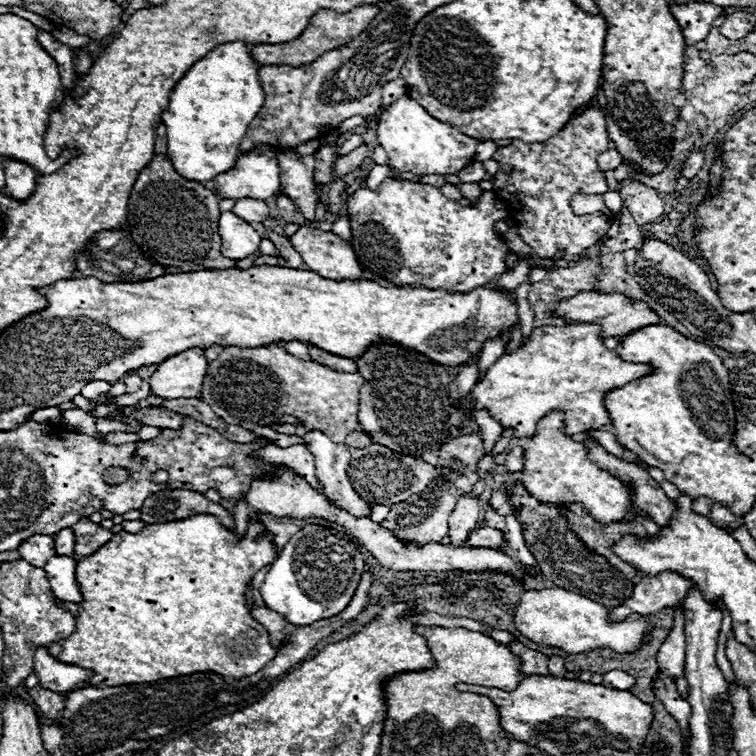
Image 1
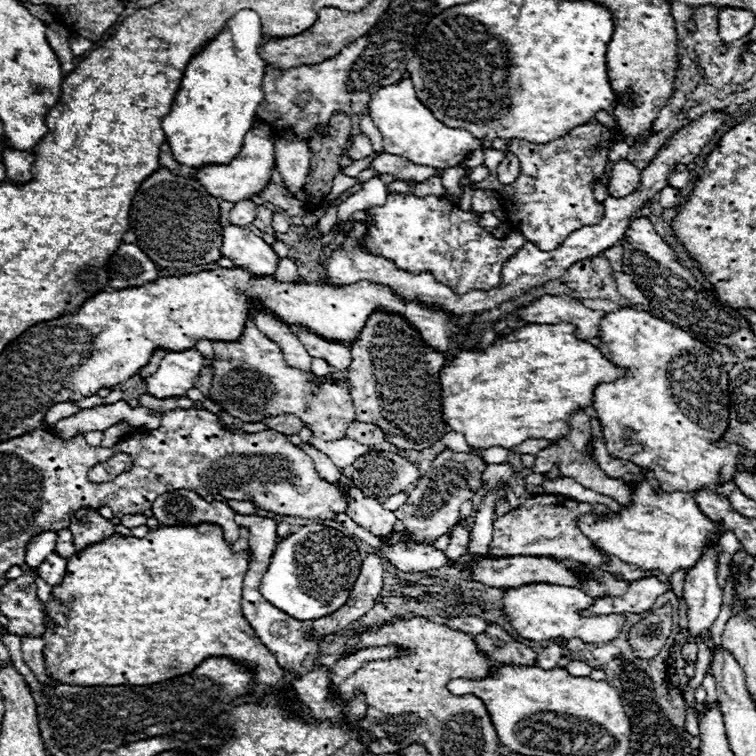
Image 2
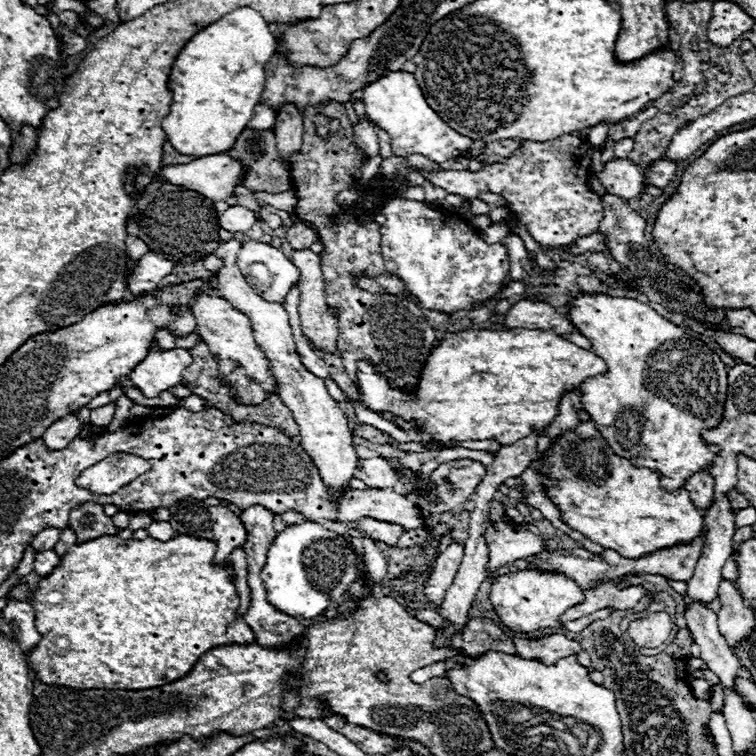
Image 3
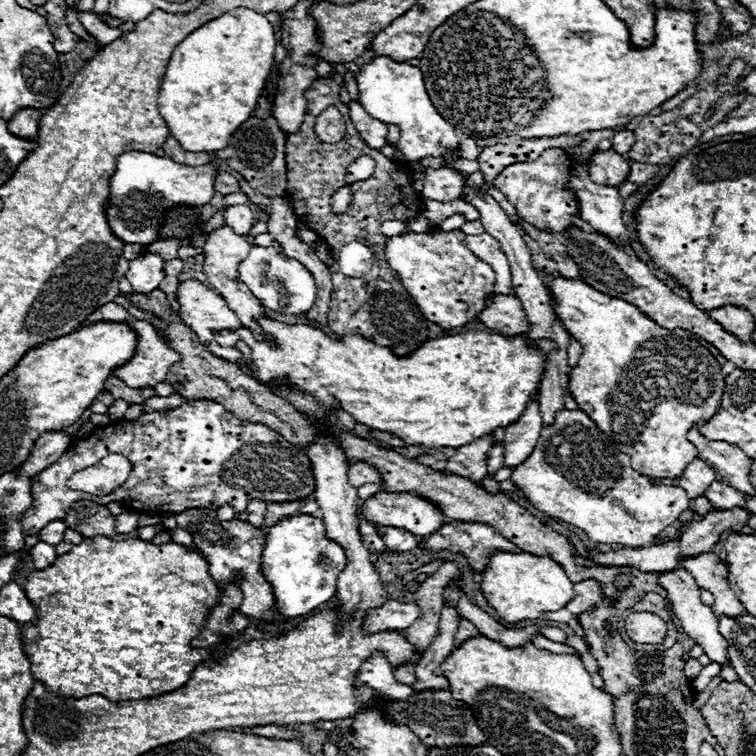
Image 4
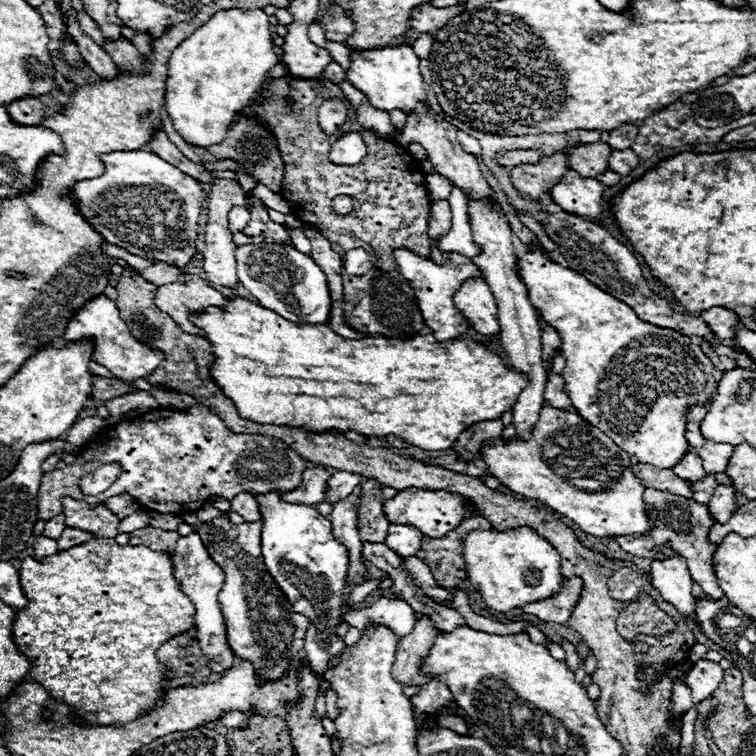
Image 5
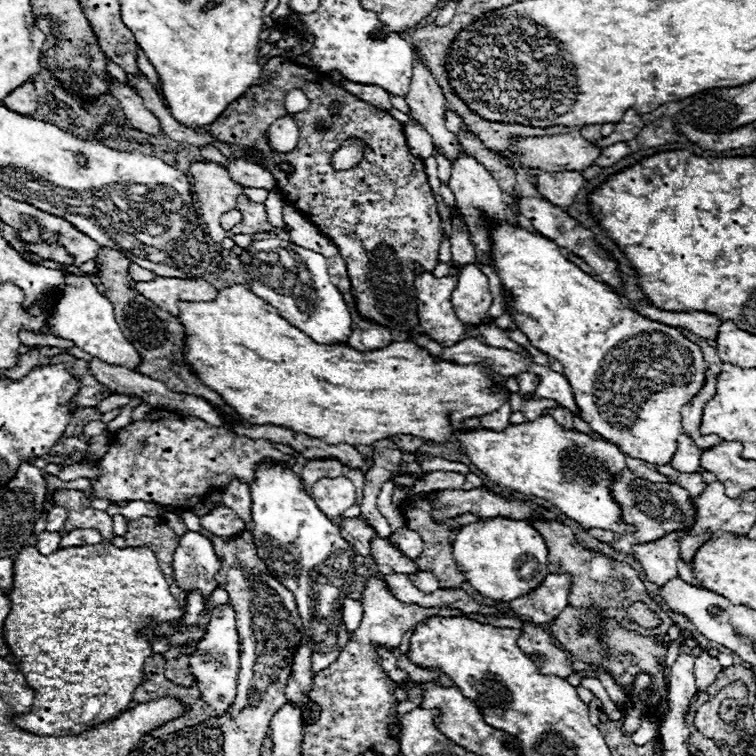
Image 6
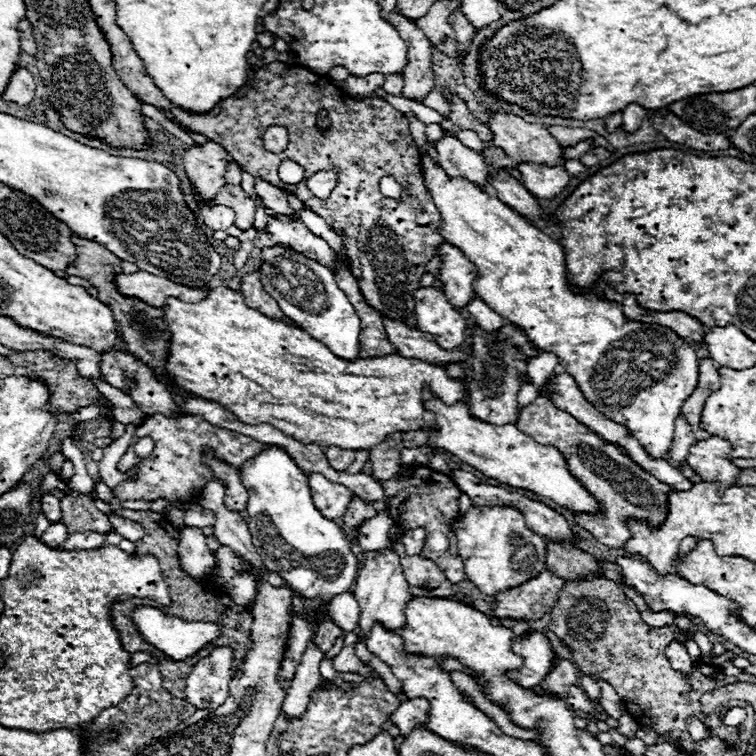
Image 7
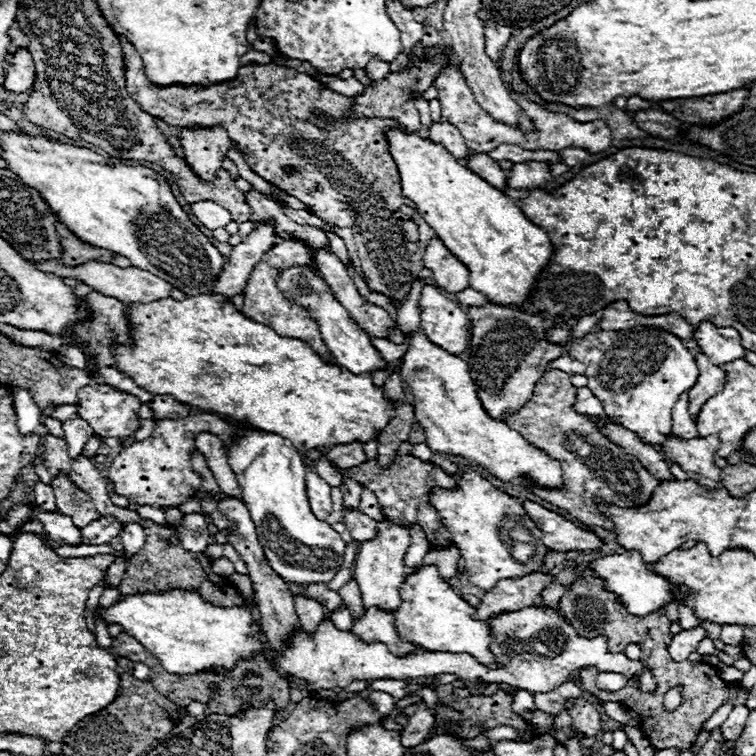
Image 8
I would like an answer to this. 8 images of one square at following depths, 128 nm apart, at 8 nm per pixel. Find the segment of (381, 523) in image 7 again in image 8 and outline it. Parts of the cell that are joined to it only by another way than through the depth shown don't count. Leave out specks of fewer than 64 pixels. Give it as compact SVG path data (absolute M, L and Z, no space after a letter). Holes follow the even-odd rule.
M344 508L342 522L346 522L344 526L352 534L352 538L358 542L372 540L376 534L376 520L372 520L370 516L366 516L364 512L360 512L356 508Z

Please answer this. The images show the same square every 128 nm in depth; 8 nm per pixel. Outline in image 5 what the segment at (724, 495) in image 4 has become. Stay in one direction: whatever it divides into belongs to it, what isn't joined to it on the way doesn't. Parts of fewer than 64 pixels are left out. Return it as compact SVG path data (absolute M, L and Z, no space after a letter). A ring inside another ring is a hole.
M706 474L702 480L698 480L698 482L694 482L694 484L688 484L690 486L690 490L692 490L692 498L696 500L696 502L700 502L700 504L708 504L708 500L712 498L712 494L714 494L714 488L716 488L716 478L714 478L714 474Z

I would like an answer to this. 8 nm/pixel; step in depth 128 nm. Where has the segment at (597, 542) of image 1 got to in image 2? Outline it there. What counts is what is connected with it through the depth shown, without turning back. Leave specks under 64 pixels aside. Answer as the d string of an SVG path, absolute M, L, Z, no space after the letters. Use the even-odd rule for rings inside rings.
M546 494L546 496L532 496L528 498L518 510L508 512L506 516L498 518L493 523L493 539L489 548L490 556L506 558L506 556L556 556L568 558L574 562L582 562L588 566L604 564L606 558L592 546L592 542L580 532L576 520L580 514L586 512L608 512L604 504L582 504L568 496L560 494Z

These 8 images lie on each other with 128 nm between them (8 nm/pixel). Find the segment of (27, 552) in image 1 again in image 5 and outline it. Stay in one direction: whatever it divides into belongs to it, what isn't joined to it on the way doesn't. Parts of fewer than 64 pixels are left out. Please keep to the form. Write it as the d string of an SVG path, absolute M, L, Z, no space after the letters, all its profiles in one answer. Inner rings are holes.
M58 514L58 516L54 516L54 518L50 518L48 522L46 522L46 528L44 528L44 536L52 536L52 538L58 538L60 536L60 532L64 532L64 516L62 514Z

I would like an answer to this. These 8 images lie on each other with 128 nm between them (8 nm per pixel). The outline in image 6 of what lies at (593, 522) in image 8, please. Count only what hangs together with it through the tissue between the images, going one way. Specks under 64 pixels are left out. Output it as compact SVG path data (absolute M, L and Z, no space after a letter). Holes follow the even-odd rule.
M548 408L542 414L550 414L562 428L568 428L568 430L574 428L574 414L568 412L566 408ZM622 470L610 484L610 492L612 498L618 502L620 510L622 510L622 520L628 526L634 526L634 532L628 534L616 534L616 532L608 532L608 530L596 530L590 528L588 534L600 542L610 544L614 550L622 552L622 554L632 554L632 546L634 544L646 544L652 540L662 538L668 532L676 532L676 530L690 530L694 524L694 508L692 508L692 498L690 494L670 482L662 482L662 484L654 484L648 480L642 480L638 476L634 476L632 470Z

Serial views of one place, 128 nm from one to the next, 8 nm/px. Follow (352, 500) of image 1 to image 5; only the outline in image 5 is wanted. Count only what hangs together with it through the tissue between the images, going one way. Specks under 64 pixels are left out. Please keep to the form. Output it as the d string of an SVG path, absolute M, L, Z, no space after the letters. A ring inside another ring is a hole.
M390 524L386 536L386 546L394 550L398 556L416 556L420 550L424 534L418 528L412 528L408 524Z

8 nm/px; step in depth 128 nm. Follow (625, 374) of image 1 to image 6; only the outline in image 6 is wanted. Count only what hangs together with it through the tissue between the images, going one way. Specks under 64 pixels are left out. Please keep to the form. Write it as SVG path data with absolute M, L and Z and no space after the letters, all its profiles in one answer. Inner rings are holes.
M234 284L234 286L228 286L224 290L218 290L218 296L216 300L212 302L180 302L178 304L180 308L180 324L184 324L184 334L186 334L186 346L184 346L184 362L192 368L192 372L196 374L196 378L212 388L216 394L222 396L222 400L232 406L246 422L250 424L272 424L272 426L284 426L288 430L294 430L294 432L304 432L308 436L314 436L314 438L320 438L328 444L364 444L364 446L370 446L372 442L376 440L382 440L382 438L390 438L390 436L396 436L396 434L412 434L412 436L418 436L418 438L424 438L424 440L432 440L432 442L448 442L454 434L454 430L460 426L460 422L464 418L472 418L472 416L484 416L488 412L494 412L496 408L500 408L500 404L506 402L508 396L504 394L492 394L490 392L490 386L494 384L494 380L490 380L486 374L484 374L484 368L478 366L478 364L468 364L468 366L462 366L462 364L454 364L454 362L446 362L446 360L440 360L440 362L434 362L430 358L430 354L422 348L418 348L416 344L412 344L410 340L402 340L402 342L392 342L390 346L386 348L380 348L380 350L372 350L372 352L358 352L350 346L334 346L334 344L316 344L308 334L300 332L296 326L288 324L282 316L278 316L276 308L272 308L270 304L266 304L264 300L260 300L258 296L254 296L248 288L244 288L242 284Z

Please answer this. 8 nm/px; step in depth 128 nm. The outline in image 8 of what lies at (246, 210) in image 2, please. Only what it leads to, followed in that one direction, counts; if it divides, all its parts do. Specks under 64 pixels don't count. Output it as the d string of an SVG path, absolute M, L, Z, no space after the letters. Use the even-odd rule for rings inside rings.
M208 200L206 202L194 202L190 206L192 206L192 212L198 218L198 222L204 224L208 230L224 228L228 222L232 222L230 212L224 210L224 208L220 208L214 202L208 202Z

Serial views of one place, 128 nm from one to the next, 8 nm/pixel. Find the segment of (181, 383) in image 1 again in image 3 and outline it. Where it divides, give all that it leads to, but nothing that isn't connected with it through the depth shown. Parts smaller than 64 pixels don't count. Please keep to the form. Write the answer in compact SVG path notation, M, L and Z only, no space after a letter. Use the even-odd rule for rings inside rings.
M156 342L150 344L148 356L126 376L144 396L154 398L170 386L180 384L182 370L192 364L192 356L184 348L160 350Z

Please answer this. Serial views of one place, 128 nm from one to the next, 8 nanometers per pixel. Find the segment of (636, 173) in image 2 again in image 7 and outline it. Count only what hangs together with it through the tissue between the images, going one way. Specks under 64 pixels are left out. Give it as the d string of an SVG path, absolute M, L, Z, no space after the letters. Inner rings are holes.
M488 112L488 124L494 132L494 146L502 148L510 158L520 162L546 162L548 166L564 164L560 154L564 148L556 144L552 134L540 126L508 112Z

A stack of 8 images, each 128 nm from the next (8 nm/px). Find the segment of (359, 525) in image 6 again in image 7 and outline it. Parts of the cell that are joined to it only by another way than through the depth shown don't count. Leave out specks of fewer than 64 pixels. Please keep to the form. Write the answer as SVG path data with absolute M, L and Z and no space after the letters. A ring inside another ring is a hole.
M352 496L350 504L346 506L346 512L344 512L344 524L346 524L344 534L346 534L352 542L356 542L356 528L358 528L358 524L360 524L364 518L372 518L374 514L376 514L376 510L374 510L370 504L366 504L364 500L360 500L358 496Z

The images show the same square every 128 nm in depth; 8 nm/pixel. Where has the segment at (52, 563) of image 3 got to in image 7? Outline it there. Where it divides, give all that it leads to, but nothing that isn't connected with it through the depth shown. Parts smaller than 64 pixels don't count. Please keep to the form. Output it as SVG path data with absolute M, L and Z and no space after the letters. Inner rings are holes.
M52 522L40 541L51 548L58 548L68 538L68 528L62 522Z

